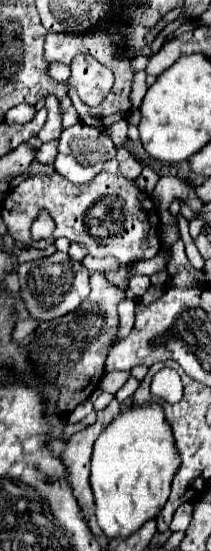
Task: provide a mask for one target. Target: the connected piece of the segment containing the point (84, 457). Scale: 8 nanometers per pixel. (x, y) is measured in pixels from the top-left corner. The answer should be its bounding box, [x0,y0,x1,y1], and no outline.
[58,398,121,510]

